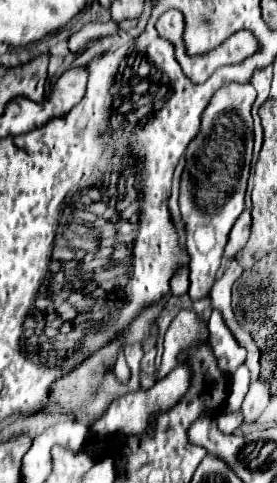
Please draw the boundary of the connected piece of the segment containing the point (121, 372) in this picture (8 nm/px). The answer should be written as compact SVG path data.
M121 352L119 354L113 369L114 369L116 377L121 382L126 382L129 379L130 370L129 370L129 368L127 366L127 363L126 363L123 352Z

